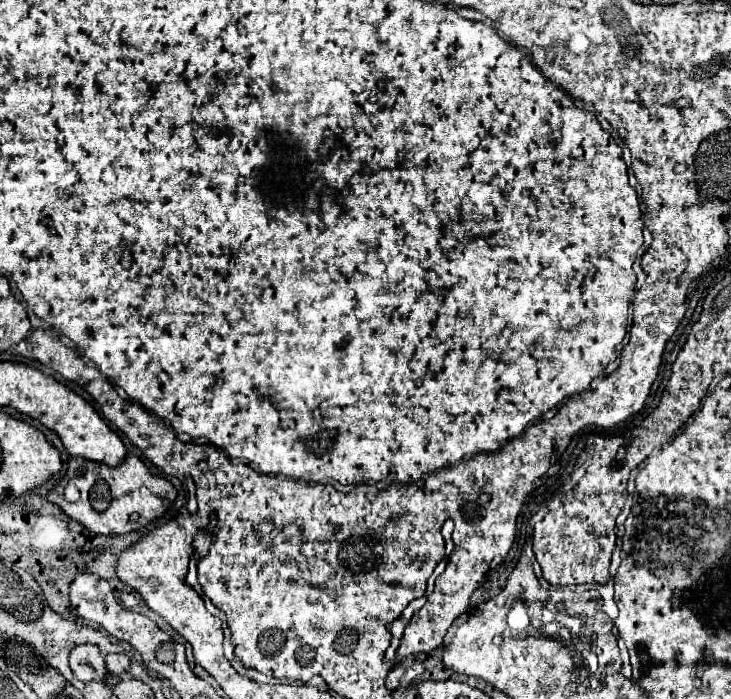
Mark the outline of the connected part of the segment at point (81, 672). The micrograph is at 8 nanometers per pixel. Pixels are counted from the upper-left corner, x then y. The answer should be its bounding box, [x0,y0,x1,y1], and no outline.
[69,644,107,682]

